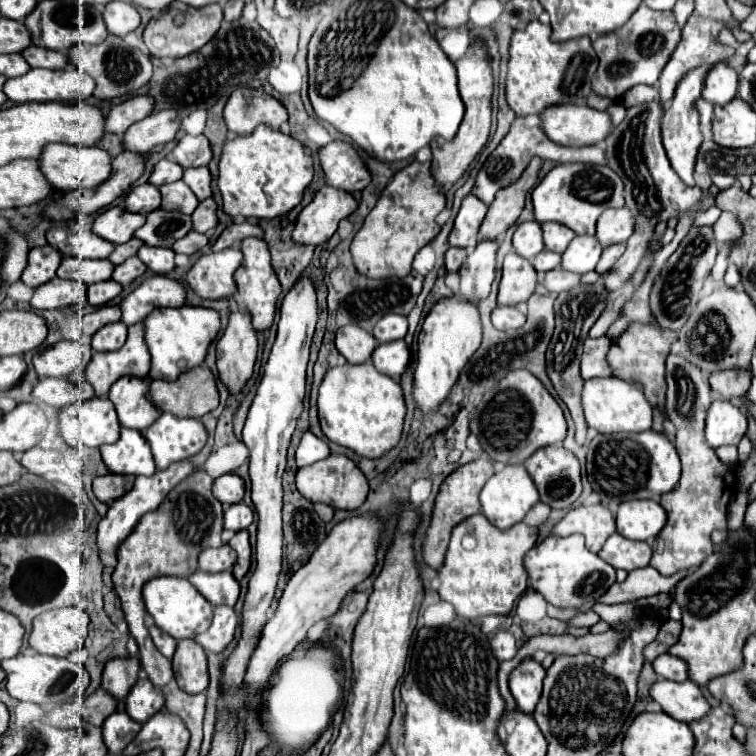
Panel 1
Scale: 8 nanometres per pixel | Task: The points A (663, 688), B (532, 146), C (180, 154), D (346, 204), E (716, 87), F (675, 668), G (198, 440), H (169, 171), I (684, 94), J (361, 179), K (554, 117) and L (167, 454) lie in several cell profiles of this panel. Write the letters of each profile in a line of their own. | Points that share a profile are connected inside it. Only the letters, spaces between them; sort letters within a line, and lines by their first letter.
A
B
C
D
E
F
G L
H
I
J
K

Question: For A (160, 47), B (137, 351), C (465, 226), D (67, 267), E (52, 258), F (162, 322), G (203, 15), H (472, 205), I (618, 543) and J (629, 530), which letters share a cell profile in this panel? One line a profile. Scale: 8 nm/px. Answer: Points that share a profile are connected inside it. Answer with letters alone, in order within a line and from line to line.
A G
B
C H
D
E
F
I
J

